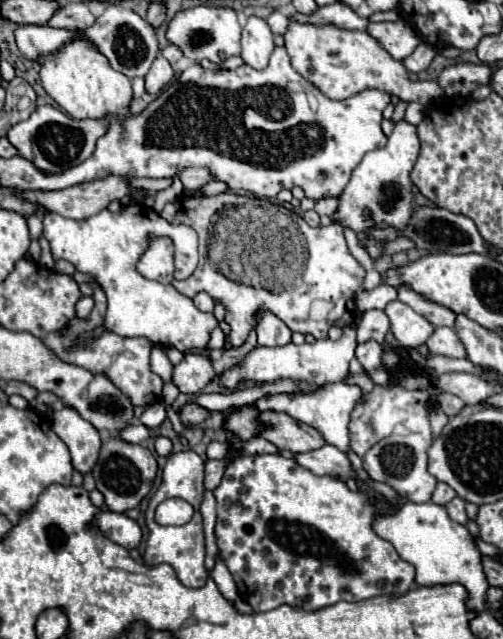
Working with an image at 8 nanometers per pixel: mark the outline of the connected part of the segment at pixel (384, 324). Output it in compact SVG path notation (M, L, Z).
M366 311L358 325L358 343L376 341L384 351L390 347L386 345L386 335L390 331L390 319L384 311Z

